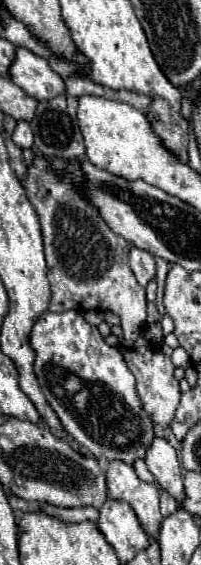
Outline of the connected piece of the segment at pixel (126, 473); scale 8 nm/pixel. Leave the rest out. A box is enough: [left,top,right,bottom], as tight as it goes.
[106,461,164,539]

